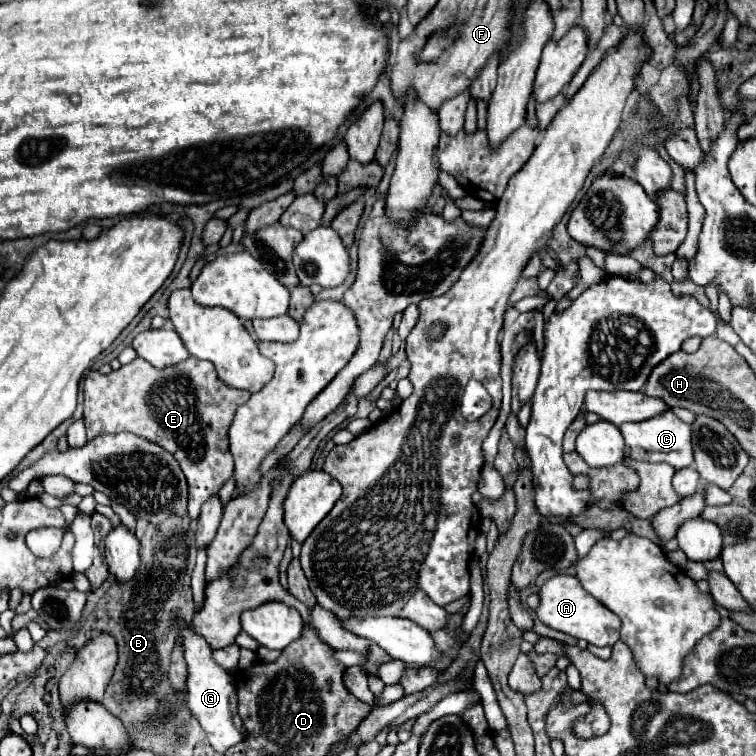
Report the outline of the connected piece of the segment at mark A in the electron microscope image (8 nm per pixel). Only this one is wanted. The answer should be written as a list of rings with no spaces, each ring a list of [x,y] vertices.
[[[558,574],[546,580],[538,592],[540,606],[536,616],[550,628],[566,632],[574,638],[586,640],[594,646],[614,646],[620,640],[620,618],[614,612],[608,612],[604,604],[600,604],[592,594],[588,594],[580,580],[570,574]]]

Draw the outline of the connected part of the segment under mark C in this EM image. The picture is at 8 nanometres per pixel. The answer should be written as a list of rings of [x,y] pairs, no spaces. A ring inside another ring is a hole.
[[[670,410],[664,416],[656,416],[646,422],[626,422],[620,426],[620,432],[626,440],[624,456],[630,460],[642,462],[666,462],[676,470],[692,466],[692,444],[690,444],[690,426],[676,418]]]

